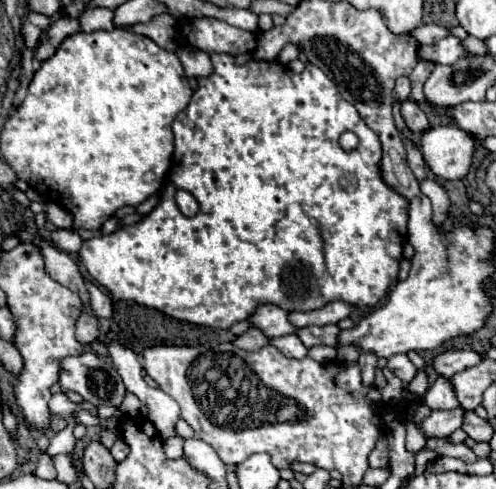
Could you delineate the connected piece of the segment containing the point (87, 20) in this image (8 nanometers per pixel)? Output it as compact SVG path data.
M95 8L95 10L85 10L79 16L81 22L81 32L97 32L97 30L113 30L113 10L107 8Z

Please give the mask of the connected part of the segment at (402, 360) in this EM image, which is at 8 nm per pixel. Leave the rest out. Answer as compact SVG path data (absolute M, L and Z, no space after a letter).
M395 354L389 358L389 364L387 368L403 382L403 384L409 384L415 374L417 374L417 368L411 364L411 360L405 356L405 354Z

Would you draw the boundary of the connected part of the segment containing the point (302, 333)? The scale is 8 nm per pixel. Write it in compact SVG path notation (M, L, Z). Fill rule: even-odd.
M307 326L307 328L301 328L297 334L307 348L335 346L339 328L337 326Z

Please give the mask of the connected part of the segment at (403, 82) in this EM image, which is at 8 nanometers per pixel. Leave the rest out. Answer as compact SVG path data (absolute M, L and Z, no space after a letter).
M401 76L401 78L397 80L397 84L395 84L395 94L397 94L399 100L407 100L407 98L409 98L409 94L411 94L411 82L409 82L407 76Z

